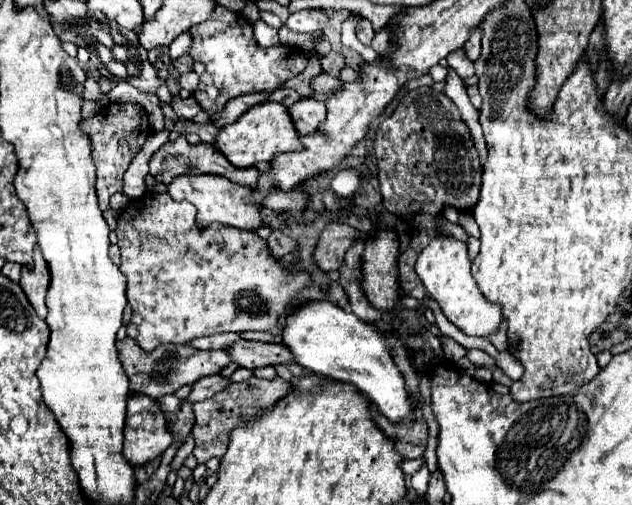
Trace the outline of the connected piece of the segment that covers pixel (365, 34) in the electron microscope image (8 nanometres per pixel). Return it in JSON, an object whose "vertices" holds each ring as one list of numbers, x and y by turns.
{"vertices":[[359,19,359,23,357,23,357,39,361,41,361,43,371,43,371,39,373,39,373,35,375,35,375,29,373,29,373,25,371,25,371,21,369,19]]}

